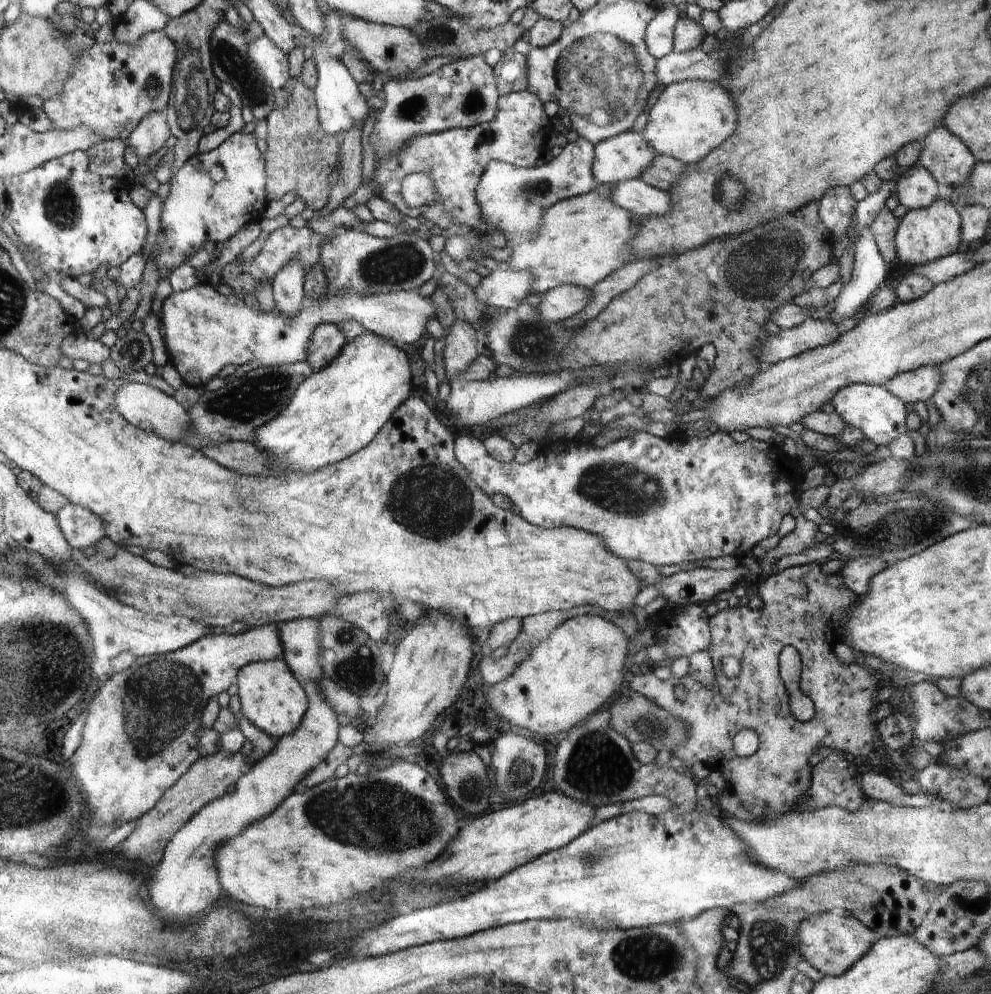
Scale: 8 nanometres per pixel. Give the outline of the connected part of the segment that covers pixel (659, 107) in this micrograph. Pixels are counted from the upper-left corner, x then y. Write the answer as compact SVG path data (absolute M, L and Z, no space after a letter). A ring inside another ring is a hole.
M686 80L666 85L656 104L647 108L639 130L644 140L658 155L676 158L678 161L698 162L712 148L722 144L736 128L736 106L730 94L718 81Z

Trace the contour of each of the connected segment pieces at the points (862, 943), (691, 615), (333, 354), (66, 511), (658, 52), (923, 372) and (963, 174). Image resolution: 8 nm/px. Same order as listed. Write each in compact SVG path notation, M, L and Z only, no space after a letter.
M824 911L815 915L805 915L798 928L800 954L803 960L812 964L824 975L839 977L846 974L859 958L866 956L866 950L872 948L873 930L860 924L856 917L834 916L833 911Z
M699 604L683 606L671 625L659 623L655 626L656 641L662 643L666 654L670 654L670 661L710 648L709 616L704 609L705 606Z
M324 323L316 326L311 342L308 342L306 362L312 372L322 370L340 356L346 344L346 336L340 326L334 323Z
M71 502L66 508L60 510L57 517L70 544L80 551L91 552L101 540L104 540L104 538L109 536L107 534L106 526L104 526L103 518L100 518L98 514L85 506Z
M674 6L661 10L660 14L656 14L651 24L647 26L647 50L654 58L659 59L673 52L674 29L679 19L678 13Z
M921 366L919 369L890 378L884 388L902 402L915 404L934 397L942 382L942 374L936 366Z
M948 128L930 130L921 143L917 164L929 170L937 183L958 186L975 170L975 155Z

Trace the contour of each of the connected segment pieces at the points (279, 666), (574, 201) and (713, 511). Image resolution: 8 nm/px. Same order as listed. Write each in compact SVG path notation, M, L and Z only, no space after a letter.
M284 660L254 661L244 665L238 685L244 716L256 728L277 740L294 733L306 717L310 705L307 691Z
M600 184L590 193L556 202L544 212L544 226L532 242L511 246L508 266L512 270L528 270L536 280L534 293L546 293L563 284L591 289L612 270L624 264L626 248L630 246L639 226L633 224L632 213L610 202L614 185Z
M718 430L717 432L703 438L693 437L691 441L678 442L670 440L668 437L656 437L645 433L644 431L631 431L608 444L608 446L596 446L592 442L582 445L575 442L566 442L556 450L547 453L541 451L534 460L521 464L515 460L503 463L490 454L483 442L473 436L458 436L456 438L456 458L471 473L475 479L476 486L480 487L487 495L503 494L508 496L514 506L518 506L520 515L527 519L529 523L544 528L556 527L574 527L590 534L598 534L608 546L612 554L624 560L642 560L655 566L679 565L682 562L691 562L696 560L706 560L707 558L720 558L722 556L735 556L740 558L746 551L753 549L758 542L772 537L778 532L780 520L790 512L790 508L796 506L796 496L794 496L794 484L788 484L788 478L782 470L784 462L780 459L778 450L770 450L770 444L755 440L750 437L747 441L739 443L726 432Z

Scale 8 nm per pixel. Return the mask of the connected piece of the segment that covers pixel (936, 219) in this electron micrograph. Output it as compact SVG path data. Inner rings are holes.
M936 199L928 208L910 209L906 216L901 218L898 232L895 236L895 246L898 256L907 266L918 268L938 258L958 253L960 246L960 212L950 202Z

